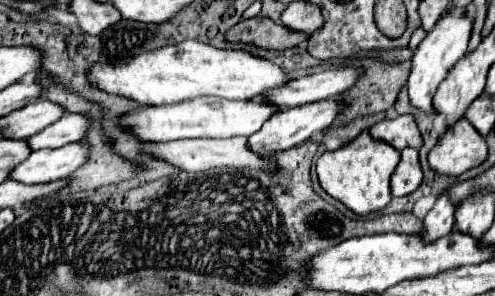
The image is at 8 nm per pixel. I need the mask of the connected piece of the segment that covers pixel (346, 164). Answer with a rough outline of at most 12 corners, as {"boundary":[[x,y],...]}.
{"boundary":[[368,130],[324,152],[320,186],[368,214],[390,200],[400,152]]}

